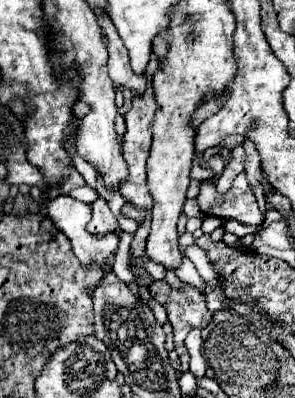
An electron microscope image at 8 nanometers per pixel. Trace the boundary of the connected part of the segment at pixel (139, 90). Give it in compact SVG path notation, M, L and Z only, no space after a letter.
M97 16L97 22L107 36L107 50L109 50L109 78L117 86L129 88L133 94L143 94L147 88L147 78L133 74L129 66L129 54L123 46L119 34L115 32L115 26L111 24L109 16Z

